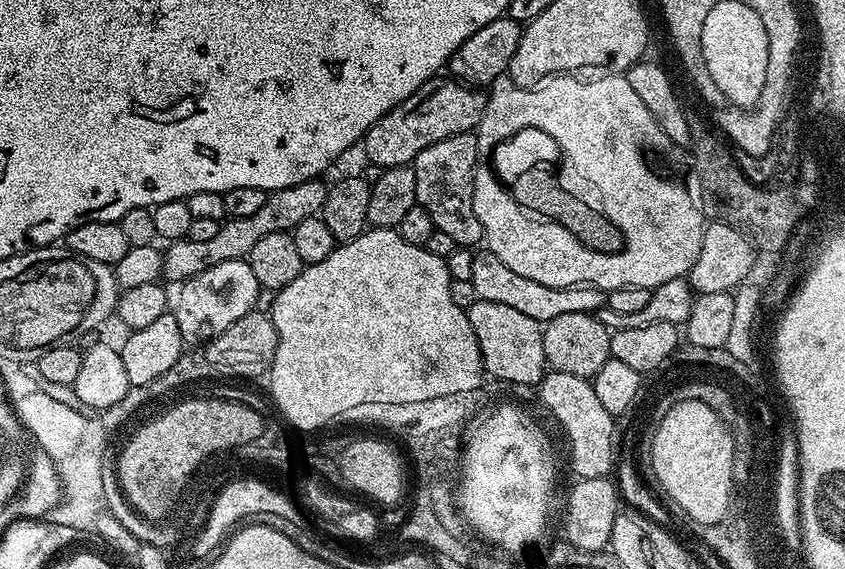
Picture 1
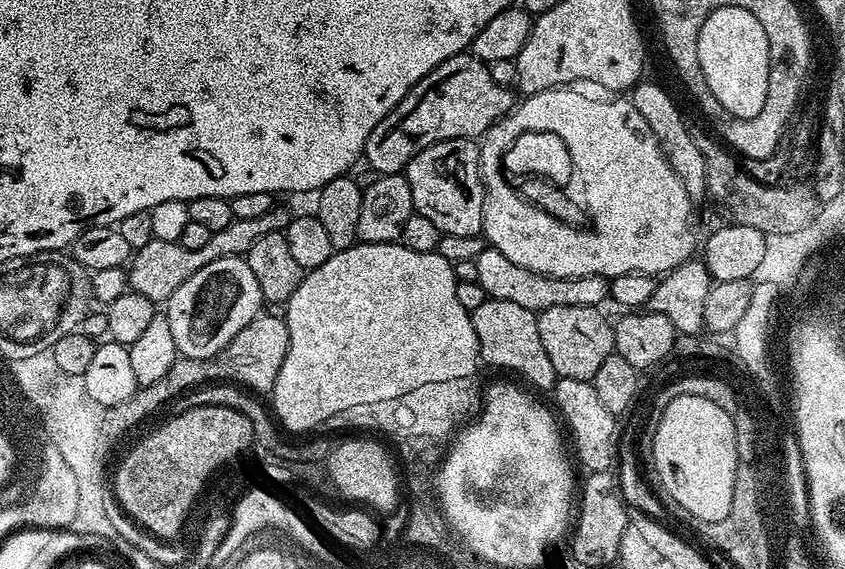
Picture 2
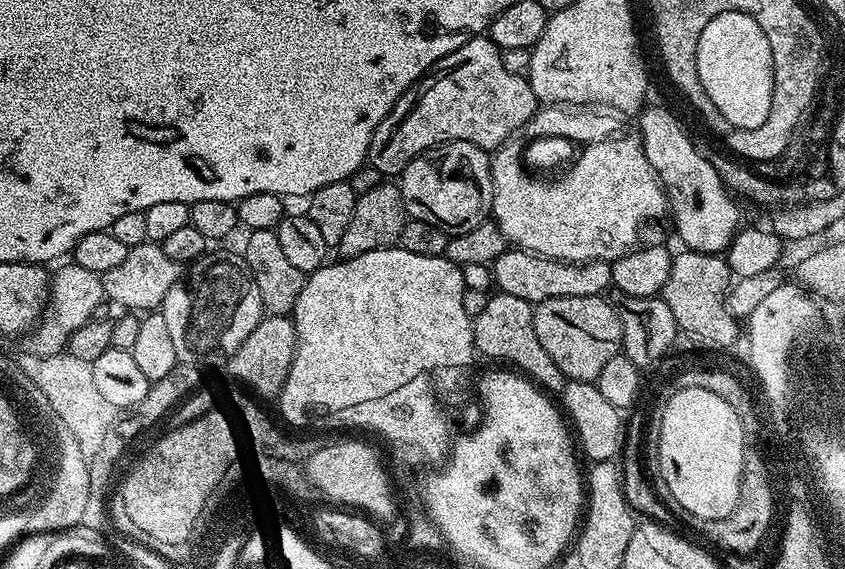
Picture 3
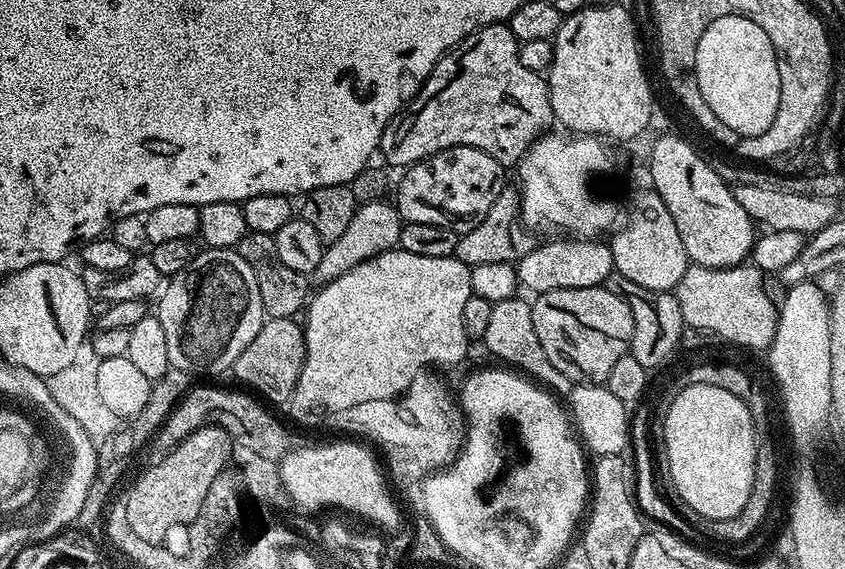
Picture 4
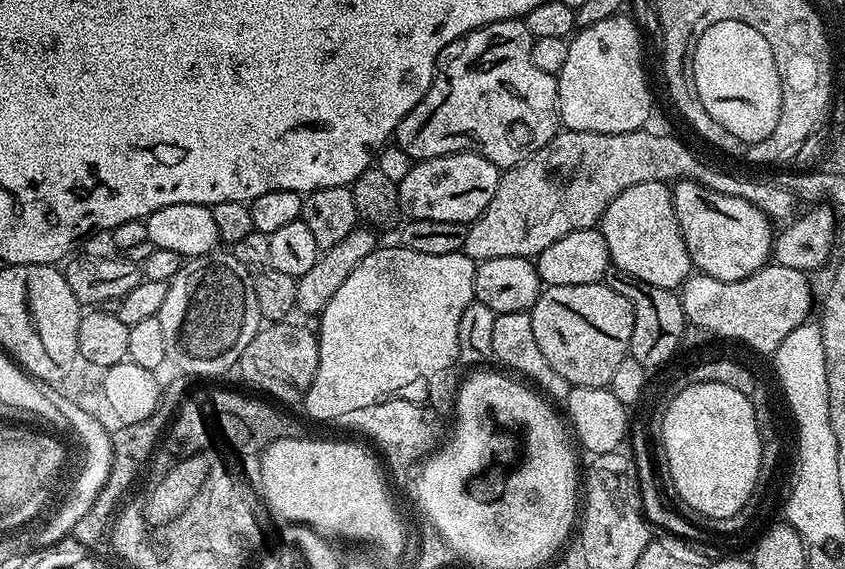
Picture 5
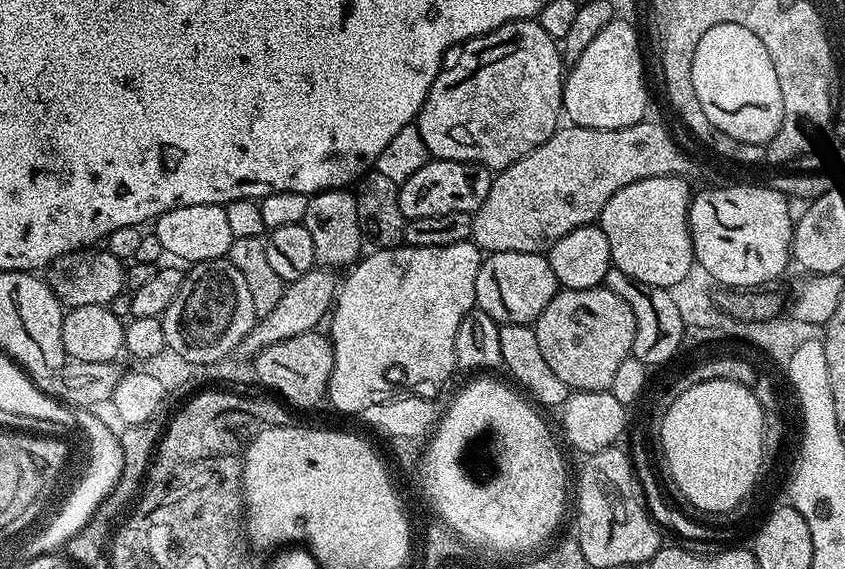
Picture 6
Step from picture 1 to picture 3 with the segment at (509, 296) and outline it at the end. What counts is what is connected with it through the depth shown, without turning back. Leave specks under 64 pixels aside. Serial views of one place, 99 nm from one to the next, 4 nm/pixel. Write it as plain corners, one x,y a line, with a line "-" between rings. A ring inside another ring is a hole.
512,246
497,260
493,260
490,267
492,279
499,291
514,294
514,298
522,298
533,306
540,304
546,298
586,298
607,293
612,288
612,265
606,261
572,263
551,260

